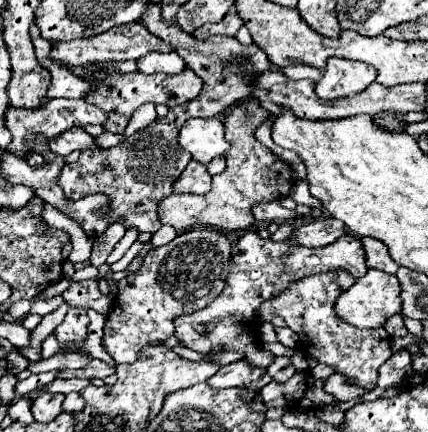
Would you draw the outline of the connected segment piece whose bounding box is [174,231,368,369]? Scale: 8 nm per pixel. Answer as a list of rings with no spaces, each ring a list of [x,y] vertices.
[[[248,231],[248,235],[238,239],[236,247],[238,247],[238,253],[232,257],[232,263],[230,263],[228,287],[208,307],[194,311],[192,315],[176,317],[174,335],[188,349],[194,349],[194,351],[209,353],[211,349],[208,345],[216,347],[216,351],[240,351],[244,353],[242,359],[246,363],[252,363],[262,369],[266,369],[276,359],[276,355],[270,351],[264,351],[262,343],[258,341],[256,307],[260,307],[276,291],[282,291],[292,281],[298,281],[306,275],[322,273],[328,269],[346,269],[354,277],[362,277],[368,271],[364,245],[354,235],[344,235],[340,241],[320,249],[308,249],[308,247],[290,247],[290,243],[274,243],[270,239],[260,239],[254,231]]]

